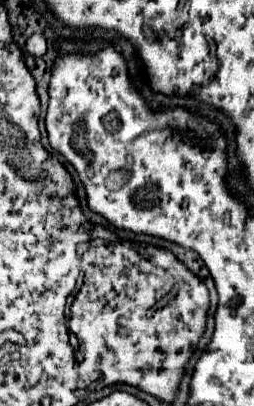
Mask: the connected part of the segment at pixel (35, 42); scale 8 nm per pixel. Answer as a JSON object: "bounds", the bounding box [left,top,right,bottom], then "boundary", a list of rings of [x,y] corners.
{"bounds":[26,30,47,57],"boundary":[[[40,30],[28,38],[26,50],[36,57],[41,57],[46,53],[47,42],[44,36],[44,30]]]}

